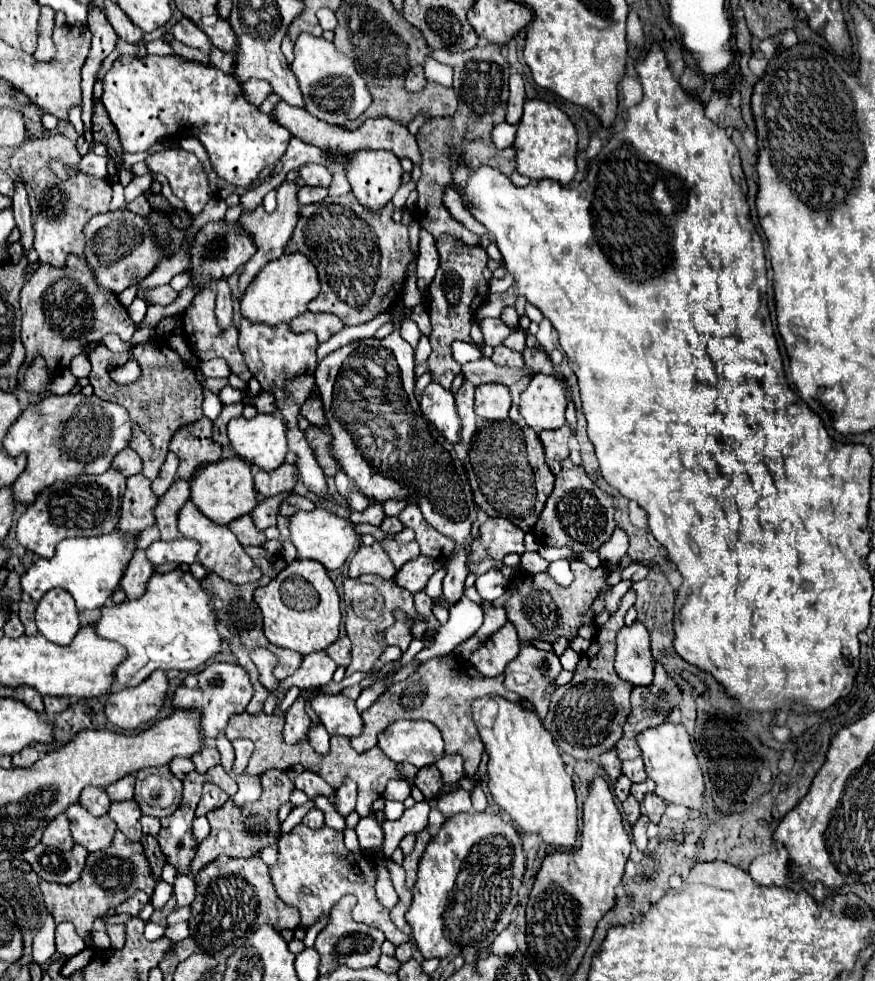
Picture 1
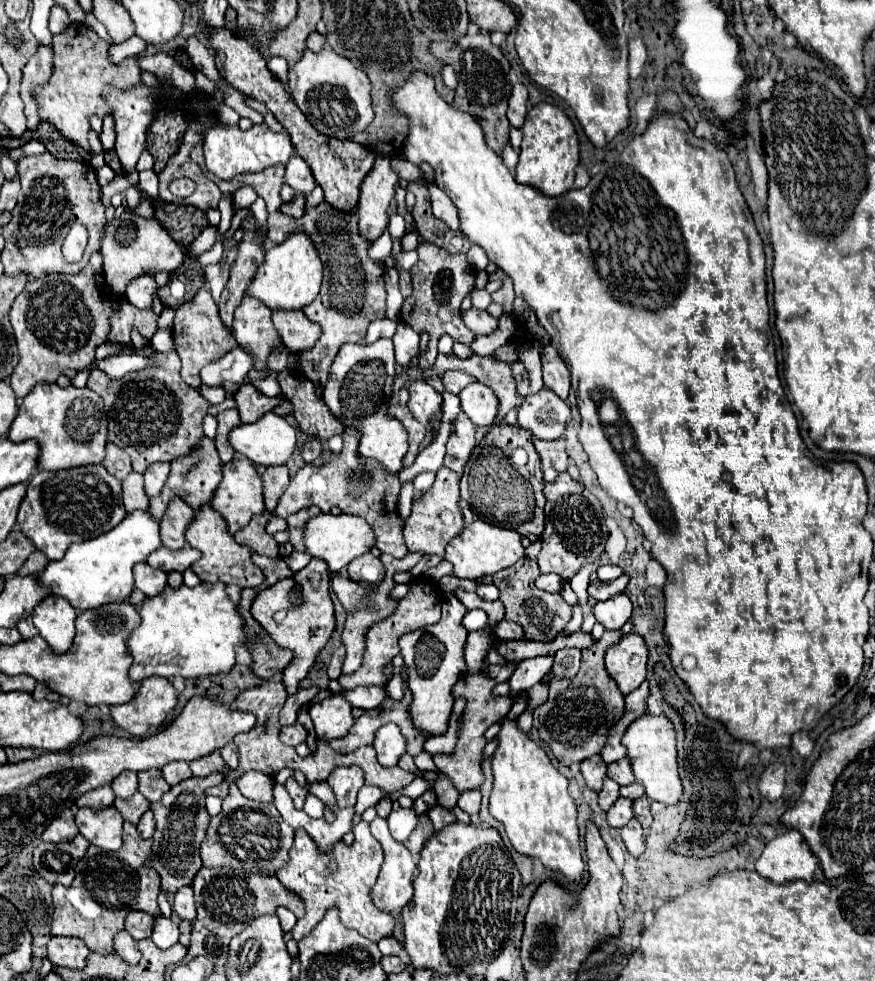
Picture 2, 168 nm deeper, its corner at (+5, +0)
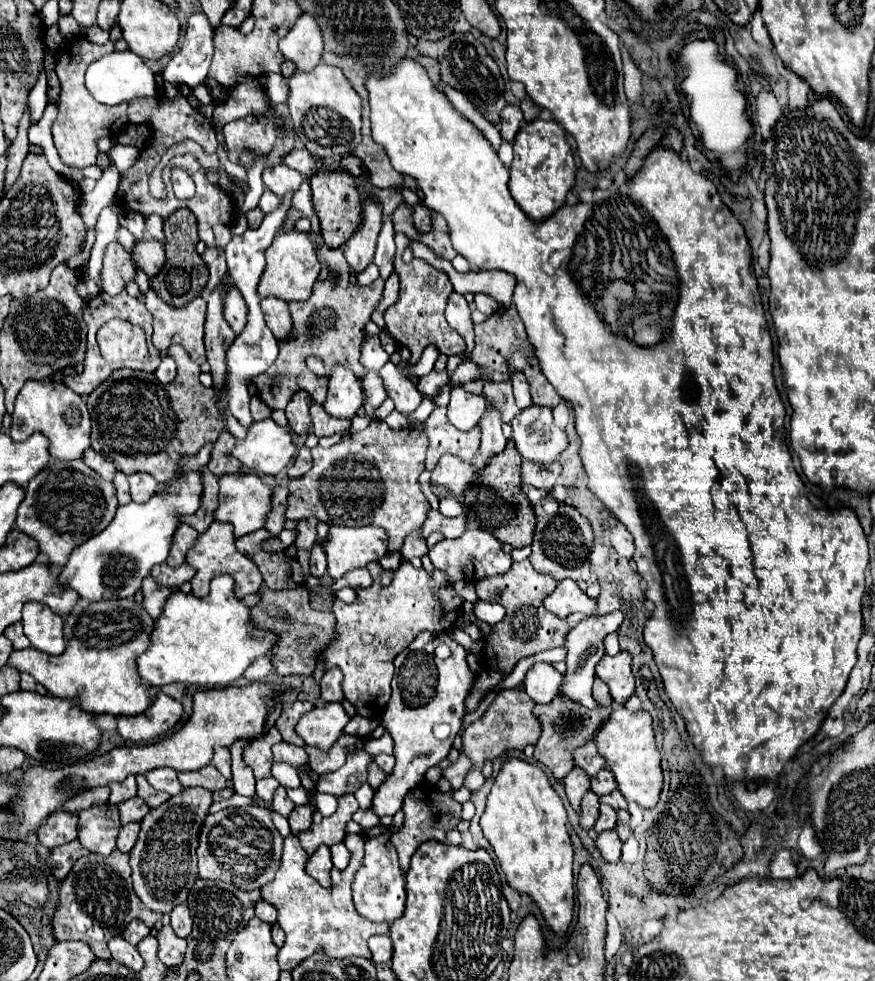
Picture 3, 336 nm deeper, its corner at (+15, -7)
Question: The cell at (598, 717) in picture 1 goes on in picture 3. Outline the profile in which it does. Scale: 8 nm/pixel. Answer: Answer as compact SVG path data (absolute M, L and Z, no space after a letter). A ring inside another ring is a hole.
M596 677L594 681L594 689L592 689L592 697L598 703L598 709L586 709L580 707L578 703L572 703L570 699L552 699L548 705L536 705L534 707L534 715L542 725L542 737L538 741L538 745L534 747L534 759L538 763L542 763L544 767L548 767L554 775L554 779L562 781L574 767L572 763L572 751L576 747L586 745L588 741L592 741L596 737L596 731L600 731L600 727L604 725L604 721L608 719L610 711L612 711L612 697L608 695L608 687L604 685L602 679Z

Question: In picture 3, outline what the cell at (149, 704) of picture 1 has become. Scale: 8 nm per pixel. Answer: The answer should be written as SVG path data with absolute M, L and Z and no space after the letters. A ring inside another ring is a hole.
M162 691L156 693L156 703L152 703L152 707L144 713L144 715L136 715L136 717L118 717L118 733L124 737L124 739L130 739L130 741L148 741L148 739L154 739L154 737L160 737L164 733L168 733L180 719L182 719L182 703L176 701L176 699L170 699L168 695L164 695Z

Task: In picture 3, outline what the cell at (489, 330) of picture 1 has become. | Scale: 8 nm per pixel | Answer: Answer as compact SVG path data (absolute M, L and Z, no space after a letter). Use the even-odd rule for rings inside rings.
M450 293L448 303L446 303L446 319L452 329L456 329L466 343L466 350L462 354L463 360L469 360L475 345L474 323L470 319L470 309L460 293Z

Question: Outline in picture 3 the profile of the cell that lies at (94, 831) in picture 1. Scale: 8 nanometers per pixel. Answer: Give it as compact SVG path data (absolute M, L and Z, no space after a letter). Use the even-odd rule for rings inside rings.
M104 803L78 813L78 839L80 843L100 855L110 855L116 849L116 839L120 833L120 813L118 805Z

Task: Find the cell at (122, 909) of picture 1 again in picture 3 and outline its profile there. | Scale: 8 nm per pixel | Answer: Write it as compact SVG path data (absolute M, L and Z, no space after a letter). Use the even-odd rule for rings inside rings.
M132 921L126 929L124 929L124 933L122 933L122 937L128 941L128 943L132 943L132 945L136 945L138 941L142 941L144 937L148 937L150 935L150 929L142 923L142 921Z

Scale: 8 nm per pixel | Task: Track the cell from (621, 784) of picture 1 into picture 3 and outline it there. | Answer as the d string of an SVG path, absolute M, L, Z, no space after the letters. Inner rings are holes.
M588 791L584 797L582 797L582 805L580 805L580 827L582 829L592 829L596 819L598 819L598 795Z

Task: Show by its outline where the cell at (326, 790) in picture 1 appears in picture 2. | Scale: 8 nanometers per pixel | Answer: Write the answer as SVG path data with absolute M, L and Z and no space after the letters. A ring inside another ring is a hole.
M288 778L288 782L284 784L286 786L286 790L288 790L288 794L292 796L292 800L294 800L294 806L300 810L302 806L304 806L304 800L306 800L306 796L308 796L308 786L300 786L294 778Z

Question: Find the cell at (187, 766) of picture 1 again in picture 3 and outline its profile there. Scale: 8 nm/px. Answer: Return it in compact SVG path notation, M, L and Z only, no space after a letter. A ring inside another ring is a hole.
M162 767L160 769L152 769L152 771L146 773L146 779L148 779L148 783L152 787L156 787L160 791L166 791L170 795L178 795L182 791L182 785L180 785L174 769L166 769L166 767L164 769Z

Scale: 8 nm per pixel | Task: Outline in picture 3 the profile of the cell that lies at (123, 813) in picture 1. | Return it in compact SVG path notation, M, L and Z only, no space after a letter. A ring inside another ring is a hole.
M132 797L132 799L124 801L124 803L120 803L118 809L120 809L122 825L126 825L126 823L140 823L144 819L144 815L148 815L148 811L150 811L146 801L140 799L140 797Z

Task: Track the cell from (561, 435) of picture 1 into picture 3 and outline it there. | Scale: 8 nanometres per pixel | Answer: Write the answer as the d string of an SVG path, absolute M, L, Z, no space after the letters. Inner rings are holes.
M522 461L520 473L522 473L522 487L530 485L542 491L552 491L552 487L556 485L556 473L548 471L544 465Z

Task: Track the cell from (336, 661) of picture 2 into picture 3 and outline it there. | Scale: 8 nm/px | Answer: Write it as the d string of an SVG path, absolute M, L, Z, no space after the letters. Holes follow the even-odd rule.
M330 669L324 673L320 681L320 697L324 701L344 701L344 691L342 691L342 671L340 669Z

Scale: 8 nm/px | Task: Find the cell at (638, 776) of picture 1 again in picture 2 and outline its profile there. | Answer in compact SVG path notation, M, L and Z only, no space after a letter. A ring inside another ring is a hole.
M622 758L622 760L618 760L618 762L608 764L608 778L612 778L614 782L618 782L620 786L632 784L636 778L634 778L630 760L628 760L628 758Z

